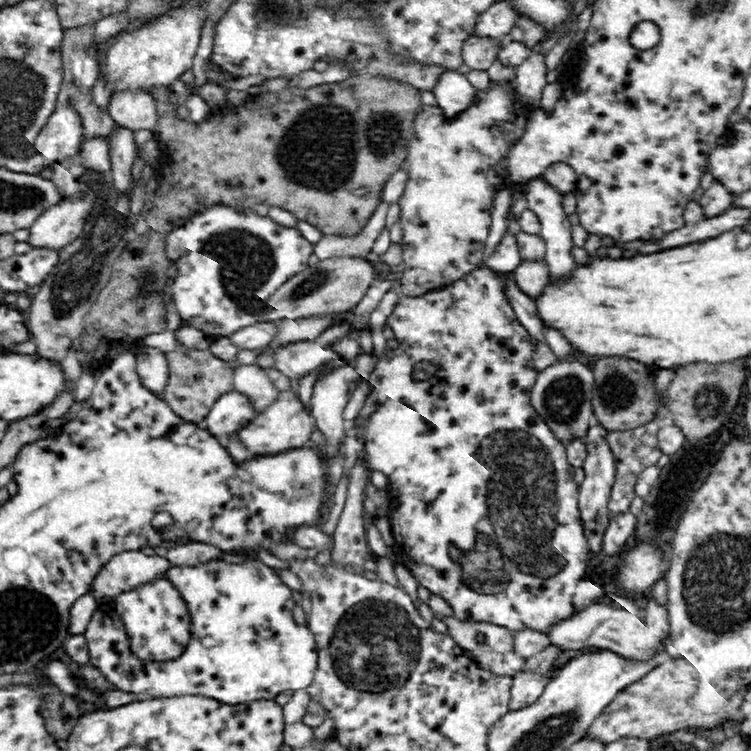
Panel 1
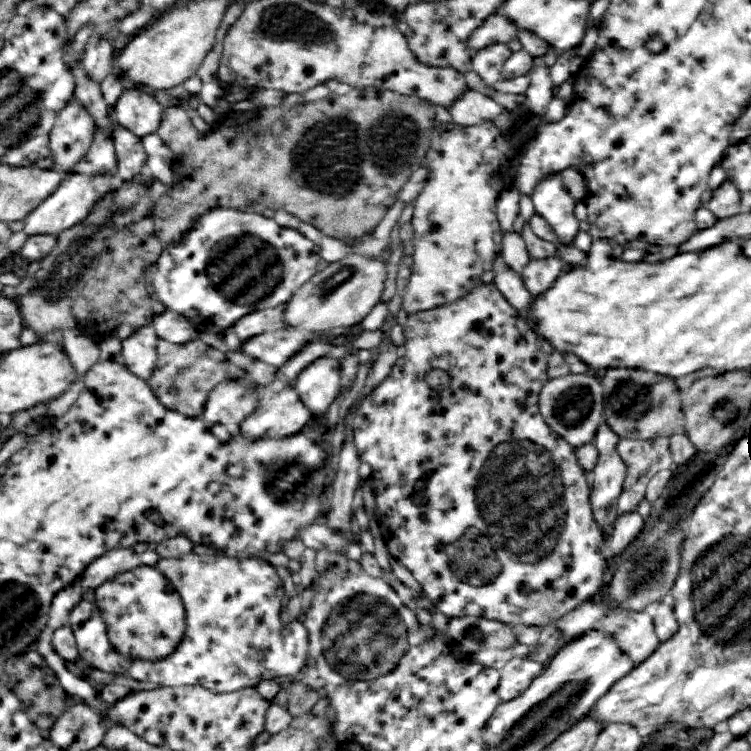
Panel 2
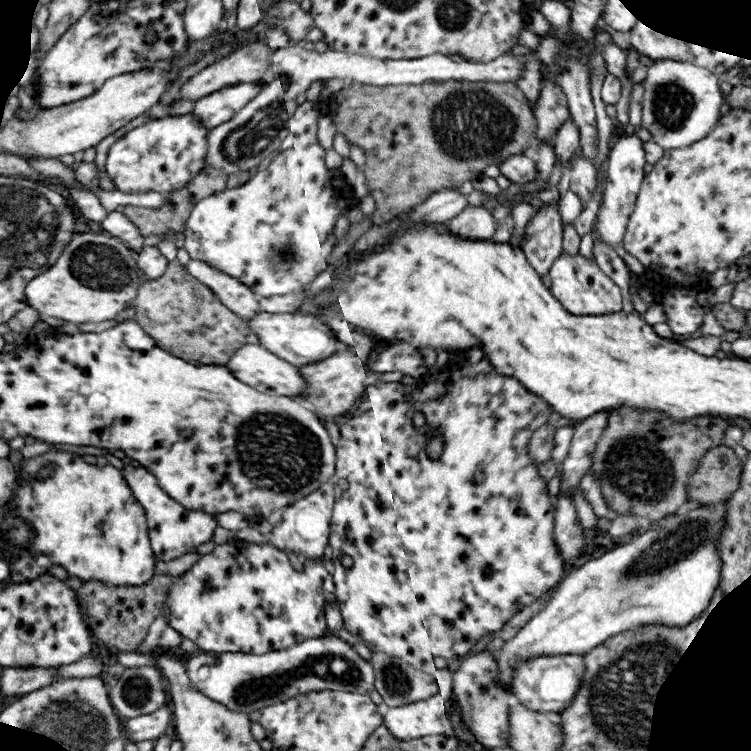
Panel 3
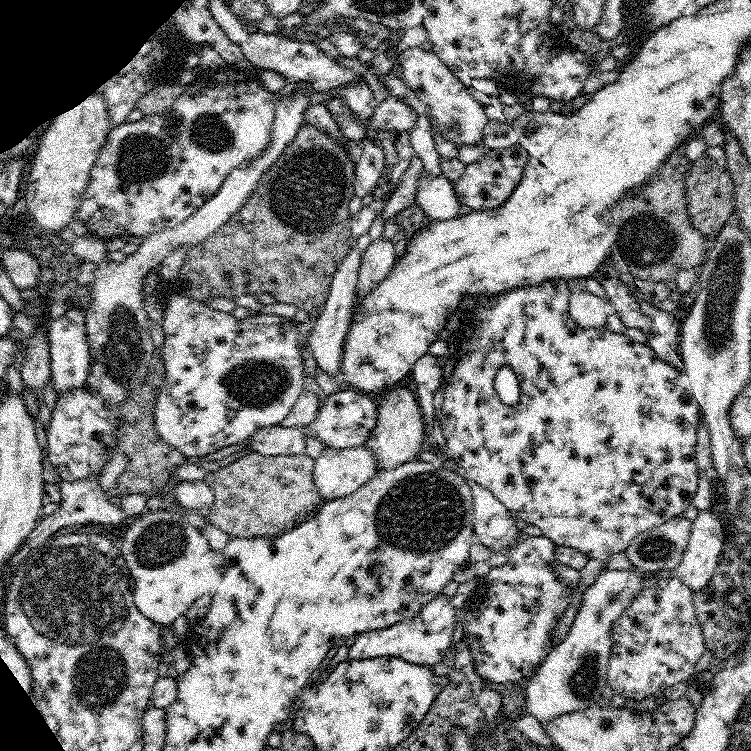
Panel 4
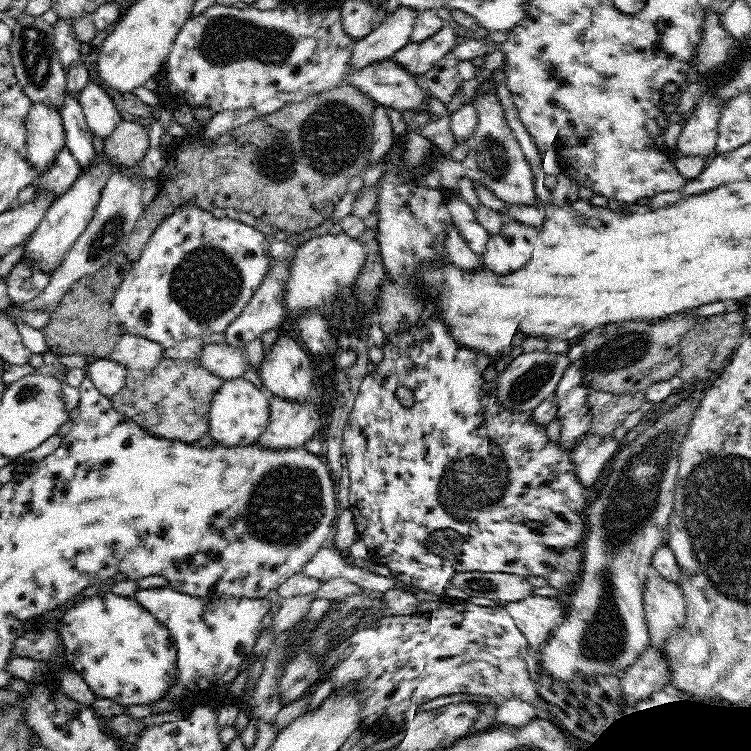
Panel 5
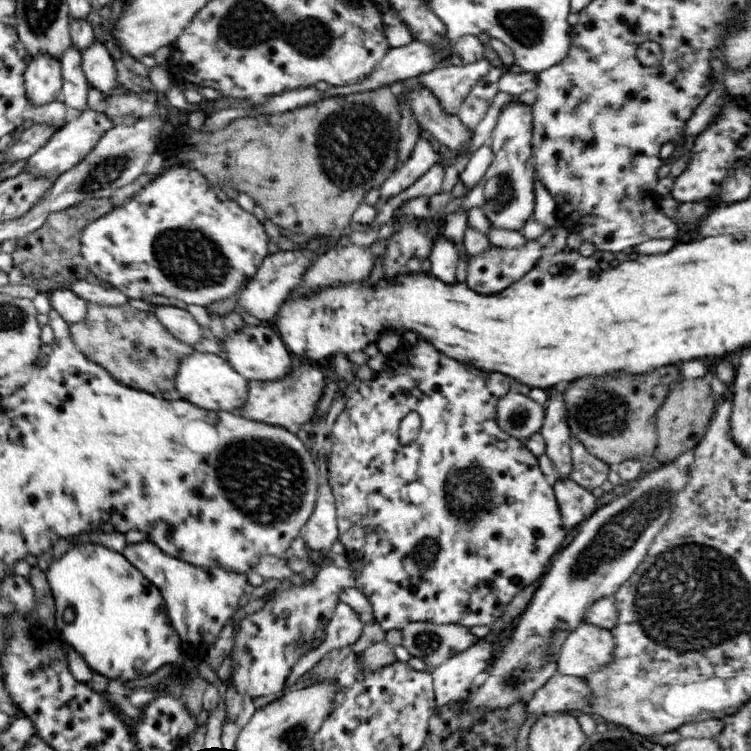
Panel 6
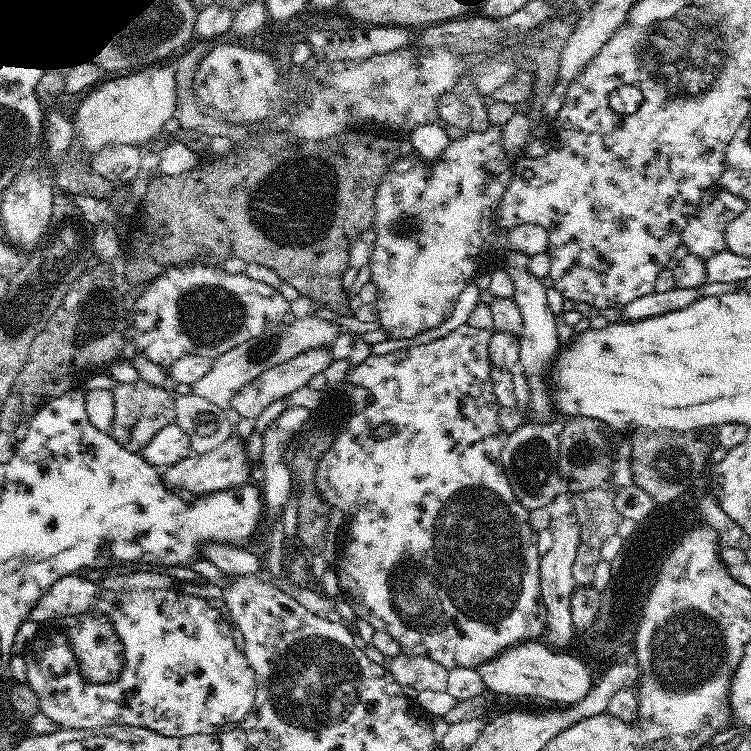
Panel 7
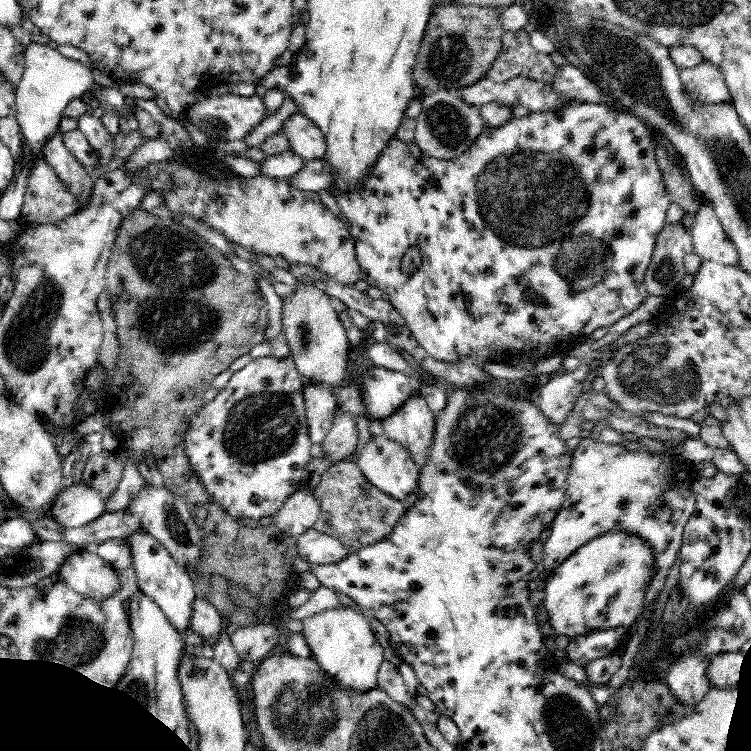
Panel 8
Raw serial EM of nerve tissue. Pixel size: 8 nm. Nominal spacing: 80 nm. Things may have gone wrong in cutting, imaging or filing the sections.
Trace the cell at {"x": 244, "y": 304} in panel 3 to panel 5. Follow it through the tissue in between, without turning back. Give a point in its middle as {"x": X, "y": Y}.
{"x": 224, "y": 362}

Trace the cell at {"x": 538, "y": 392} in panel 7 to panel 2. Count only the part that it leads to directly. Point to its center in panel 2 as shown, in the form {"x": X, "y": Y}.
{"x": 550, "y": 199}

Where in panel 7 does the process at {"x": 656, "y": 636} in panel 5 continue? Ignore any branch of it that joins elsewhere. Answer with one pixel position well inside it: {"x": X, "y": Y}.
{"x": 529, "y": 669}

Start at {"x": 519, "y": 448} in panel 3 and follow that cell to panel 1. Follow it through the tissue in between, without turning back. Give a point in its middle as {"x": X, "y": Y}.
{"x": 488, "y": 506}

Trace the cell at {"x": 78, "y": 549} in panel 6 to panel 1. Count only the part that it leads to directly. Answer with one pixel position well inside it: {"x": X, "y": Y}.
{"x": 155, "y": 620}

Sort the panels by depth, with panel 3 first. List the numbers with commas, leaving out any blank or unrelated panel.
3, 4, 6, 5, 8, 2, 1, 7

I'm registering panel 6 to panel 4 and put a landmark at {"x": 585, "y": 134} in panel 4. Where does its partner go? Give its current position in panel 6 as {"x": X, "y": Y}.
{"x": 612, "y": 292}

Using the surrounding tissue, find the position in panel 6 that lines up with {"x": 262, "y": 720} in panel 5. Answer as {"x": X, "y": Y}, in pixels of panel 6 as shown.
{"x": 238, "y": 698}

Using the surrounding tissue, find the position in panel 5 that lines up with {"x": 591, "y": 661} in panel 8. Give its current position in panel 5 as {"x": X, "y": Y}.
{"x": 44, "y": 662}

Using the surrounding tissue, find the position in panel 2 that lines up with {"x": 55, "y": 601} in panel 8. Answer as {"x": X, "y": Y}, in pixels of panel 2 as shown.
{"x": 45, "y": 90}

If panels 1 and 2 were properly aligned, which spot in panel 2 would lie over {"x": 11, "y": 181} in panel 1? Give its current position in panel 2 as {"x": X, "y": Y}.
{"x": 1, "y": 173}

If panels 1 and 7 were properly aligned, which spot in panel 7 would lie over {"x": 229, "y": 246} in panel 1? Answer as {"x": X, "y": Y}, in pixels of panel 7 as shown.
{"x": 201, "y": 295}

